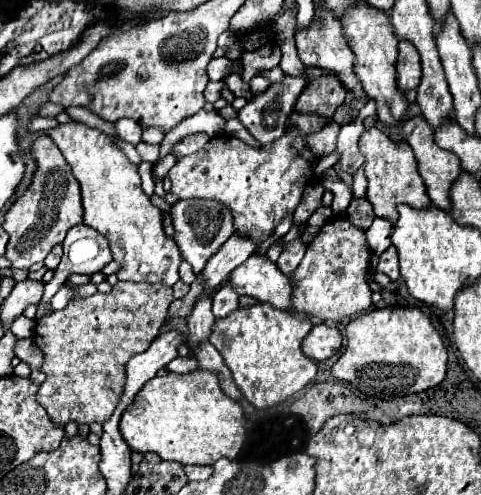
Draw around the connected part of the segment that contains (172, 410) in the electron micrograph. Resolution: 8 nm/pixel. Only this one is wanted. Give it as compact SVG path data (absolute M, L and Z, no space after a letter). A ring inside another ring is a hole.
M204 369L186 375L168 373L144 383L122 413L120 433L132 451L150 451L182 465L214 465L222 457L236 459L246 441L242 407L224 395L218 377Z

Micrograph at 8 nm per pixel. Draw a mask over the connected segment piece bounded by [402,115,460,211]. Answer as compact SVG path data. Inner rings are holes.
M416 115L416 117L410 117L402 123L402 137L404 141L410 143L410 147L414 149L416 153L416 159L418 159L418 171L420 171L420 177L424 179L424 185L428 189L428 195L432 199L432 203L440 209L450 209L450 185L454 183L454 179L458 177L460 173L460 159L456 157L456 153L452 151L444 151L440 149L436 143L434 143L434 131L432 127L426 123L426 119L422 115Z

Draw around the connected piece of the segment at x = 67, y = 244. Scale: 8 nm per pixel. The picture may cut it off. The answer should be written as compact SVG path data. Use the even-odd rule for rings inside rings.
M84 223L74 225L68 231L62 245L64 245L62 261L56 269L54 279L46 285L46 291L38 303L34 321L40 321L44 315L52 313L50 299L66 283L68 275L72 275L72 273L92 275L96 271L102 271L102 267L112 261L112 253L108 249L108 243L104 241L104 237L100 237L100 233L96 233L92 227L88 227Z

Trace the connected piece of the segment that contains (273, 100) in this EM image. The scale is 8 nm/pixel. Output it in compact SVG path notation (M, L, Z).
M284 75L280 83L272 83L264 93L254 95L246 107L238 111L238 121L254 135L256 141L276 141L284 133L286 119L308 81L308 77Z

